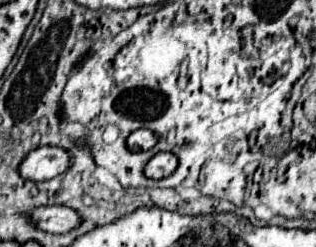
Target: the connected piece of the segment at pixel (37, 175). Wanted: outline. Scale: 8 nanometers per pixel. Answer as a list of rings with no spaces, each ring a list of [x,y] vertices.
[[[40,146],[24,156],[24,160],[18,166],[18,172],[24,180],[40,182],[62,174],[68,166],[70,166],[70,156],[66,150],[54,146]]]

